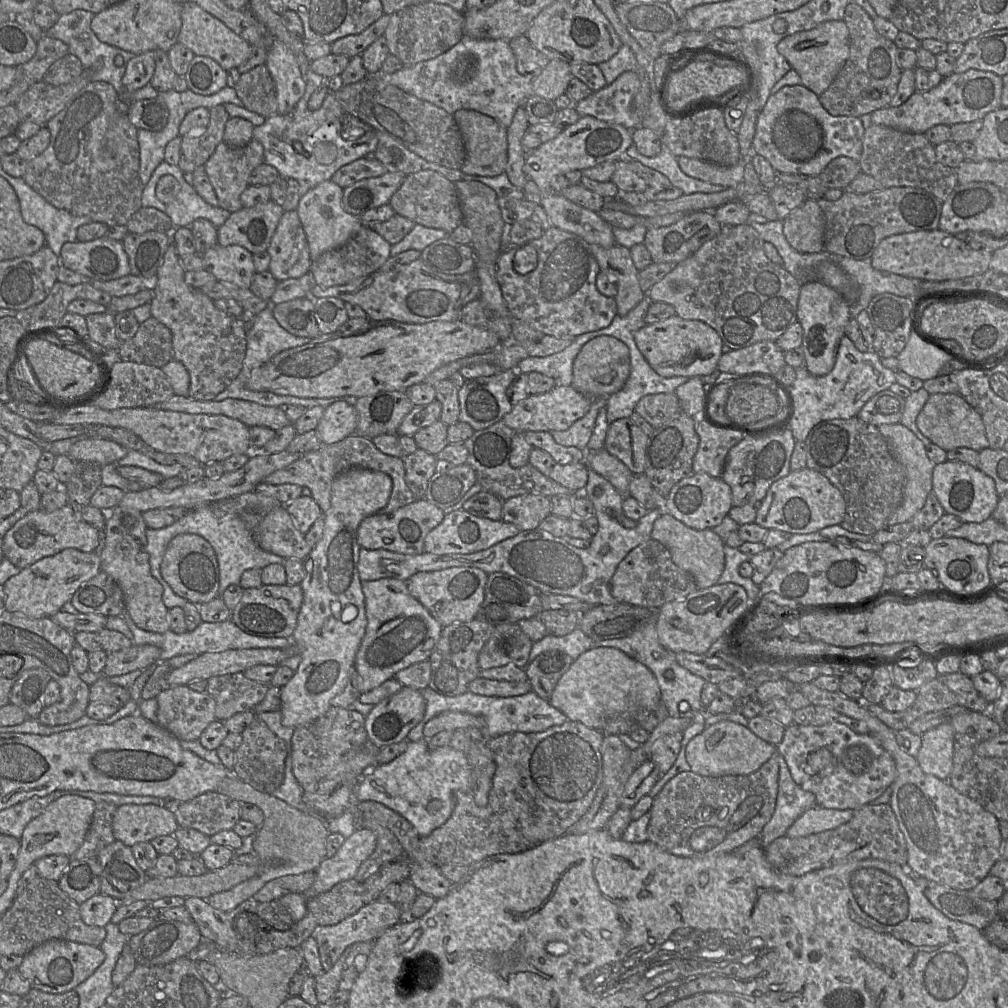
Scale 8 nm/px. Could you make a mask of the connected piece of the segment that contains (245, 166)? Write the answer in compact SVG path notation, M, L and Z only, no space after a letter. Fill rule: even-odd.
M254 138L243 147L232 147L224 141L217 145L204 164L204 168L221 208L231 213L243 208L240 196L249 186L248 178L251 172L262 163L264 163L264 149L262 144Z

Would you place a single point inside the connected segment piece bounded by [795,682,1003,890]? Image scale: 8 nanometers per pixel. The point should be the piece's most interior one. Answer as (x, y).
(951, 839)

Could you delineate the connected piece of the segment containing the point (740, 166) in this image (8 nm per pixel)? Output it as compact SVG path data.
M741 153L739 161L733 166L721 166L686 156L677 157L681 171L687 176L725 188L734 187L744 181L744 167L749 162L751 156L741 156Z

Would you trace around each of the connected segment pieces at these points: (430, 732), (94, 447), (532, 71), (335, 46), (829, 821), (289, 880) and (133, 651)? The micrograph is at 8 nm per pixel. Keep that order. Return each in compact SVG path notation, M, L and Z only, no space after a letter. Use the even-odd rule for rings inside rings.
M446 711L433 717L425 724L423 737L428 740L444 730L455 731L468 727L475 727L483 731L484 726L485 720L481 716L465 712Z
M89 437L71 446L67 455L74 461L87 461L107 465L122 459L128 449L118 443L101 438Z
M526 35L511 39L509 45L516 58L518 73L529 79L536 78L549 62L544 54L532 46Z
M384 13L363 32L345 36L330 44L331 53L346 55L349 58L361 55L375 40L384 35L389 21L390 15Z
M812 807L802 813L788 828L786 836L791 838L808 836L839 827L850 821L854 810Z
M316 871L282 876L267 882L252 898L259 902L271 902L290 893L303 893L311 887L315 878Z
M150 644L136 645L107 654L103 669L106 677L120 676L136 670L144 670L157 662L161 650Z

